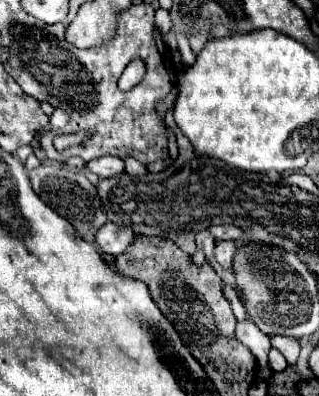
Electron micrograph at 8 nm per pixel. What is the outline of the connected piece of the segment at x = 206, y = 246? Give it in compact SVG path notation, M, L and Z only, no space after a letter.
M202 231L202 233L196 235L196 247L198 247L198 251L202 251L206 255L208 261L214 259L214 247L216 245L214 245L214 239L212 239L210 231Z

